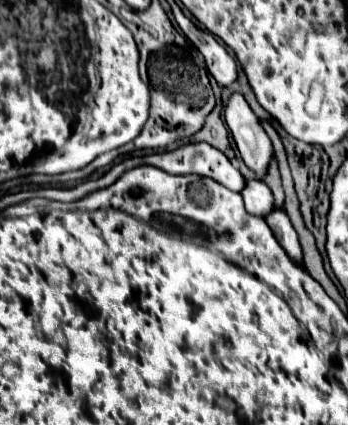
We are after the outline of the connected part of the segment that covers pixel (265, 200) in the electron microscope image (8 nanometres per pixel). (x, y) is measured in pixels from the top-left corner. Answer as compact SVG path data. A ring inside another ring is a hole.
M247 181L247 187L243 189L243 201L247 213L255 217L267 217L275 209L275 199L271 189L263 181Z

